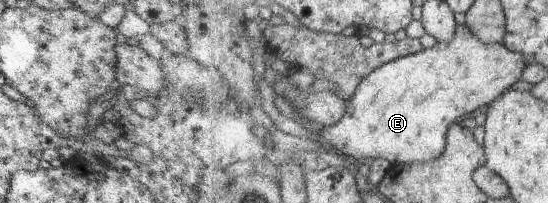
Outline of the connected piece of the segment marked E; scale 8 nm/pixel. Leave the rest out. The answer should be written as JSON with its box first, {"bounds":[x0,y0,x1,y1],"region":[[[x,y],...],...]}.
{"bounds":[315,24,525,166],"region":[[[466,24],[458,25],[457,35],[451,43],[445,43],[441,41],[435,45],[433,48],[425,48],[419,53],[413,55],[401,57],[393,62],[383,65],[381,68],[378,68],[376,71],[373,71],[370,75],[367,75],[351,99],[347,100],[347,109],[345,109],[345,115],[343,119],[337,124],[325,127],[318,127],[315,135],[318,137],[322,143],[326,142],[333,149],[340,151],[345,156],[351,156],[355,159],[385,159],[389,161],[392,166],[397,166],[401,164],[405,165],[415,165],[415,163],[427,163],[427,161],[435,161],[439,159],[443,153],[445,153],[447,145],[447,135],[449,129],[452,125],[455,124],[455,121],[459,121],[463,115],[467,113],[473,113],[477,111],[479,107],[487,105],[488,107],[495,102],[495,99],[498,99],[506,91],[507,87],[515,85],[517,81],[521,80],[522,71],[525,71],[525,57],[521,53],[515,53],[507,49],[504,44],[501,43],[483,43],[475,33],[471,33],[471,29],[467,27]]]}

